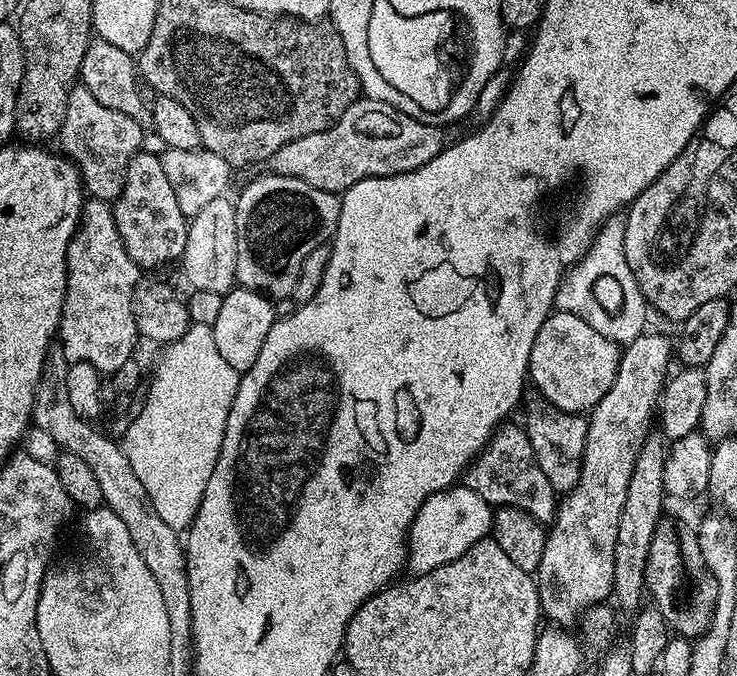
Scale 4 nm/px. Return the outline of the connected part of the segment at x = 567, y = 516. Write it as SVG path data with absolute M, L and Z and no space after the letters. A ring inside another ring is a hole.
M651 330L645 331L621 351L620 365L610 390L606 390L606 394L602 394L602 398L590 410L580 477L573 488L557 503L556 518L547 531L541 564L534 573L536 588L540 591L541 613L547 619L549 616L552 619L549 621L557 625L575 625L587 608L603 604L612 596L614 541L618 539L618 517L622 515L622 506L626 502L626 488L630 486L630 470L634 470L636 452L653 427L660 394L664 391L664 382L670 375L668 363L673 363L673 360L673 341Z

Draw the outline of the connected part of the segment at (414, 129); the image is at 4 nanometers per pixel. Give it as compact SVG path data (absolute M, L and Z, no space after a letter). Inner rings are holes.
M357 98L352 105L333 122L325 132L306 134L306 138L298 138L294 142L286 142L282 150L276 150L266 161L266 168L273 176L289 176L306 182L306 186L314 186L318 190L343 194L350 186L362 182L366 178L406 174L418 170L430 158L434 158L447 148L450 143L449 129L442 124L427 124L418 118L410 118L410 114L402 114L390 102Z

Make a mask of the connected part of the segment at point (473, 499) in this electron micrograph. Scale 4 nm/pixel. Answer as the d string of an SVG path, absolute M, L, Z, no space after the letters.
M453 486L426 498L408 530L407 571L421 576L430 570L438 570L438 566L446 566L446 562L454 562L454 558L462 558L470 546L489 539L493 513L493 505L466 486Z

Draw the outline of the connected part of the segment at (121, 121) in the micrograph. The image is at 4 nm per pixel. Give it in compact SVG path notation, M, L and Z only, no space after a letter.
M76 86L68 96L66 118L60 127L58 141L64 147L61 148L63 155L80 171L85 193L93 200L115 202L122 194L124 175L130 162L141 151L145 133L132 116L102 106L88 88Z

